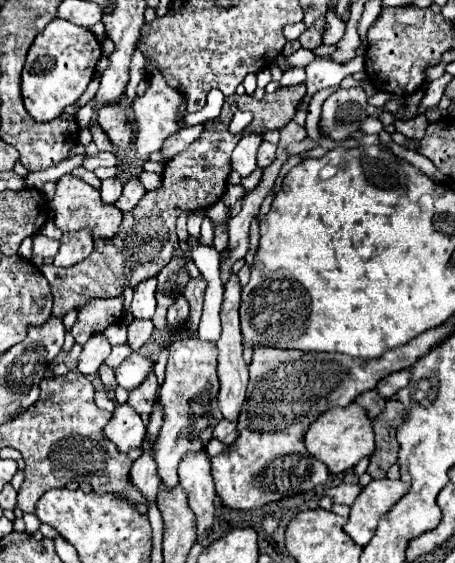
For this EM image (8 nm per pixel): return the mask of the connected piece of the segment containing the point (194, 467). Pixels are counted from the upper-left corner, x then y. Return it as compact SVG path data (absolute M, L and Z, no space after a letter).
M204 450L188 454L178 468L180 486L186 492L186 500L196 518L196 534L202 536L214 524L214 498L216 488L210 474L210 462Z

